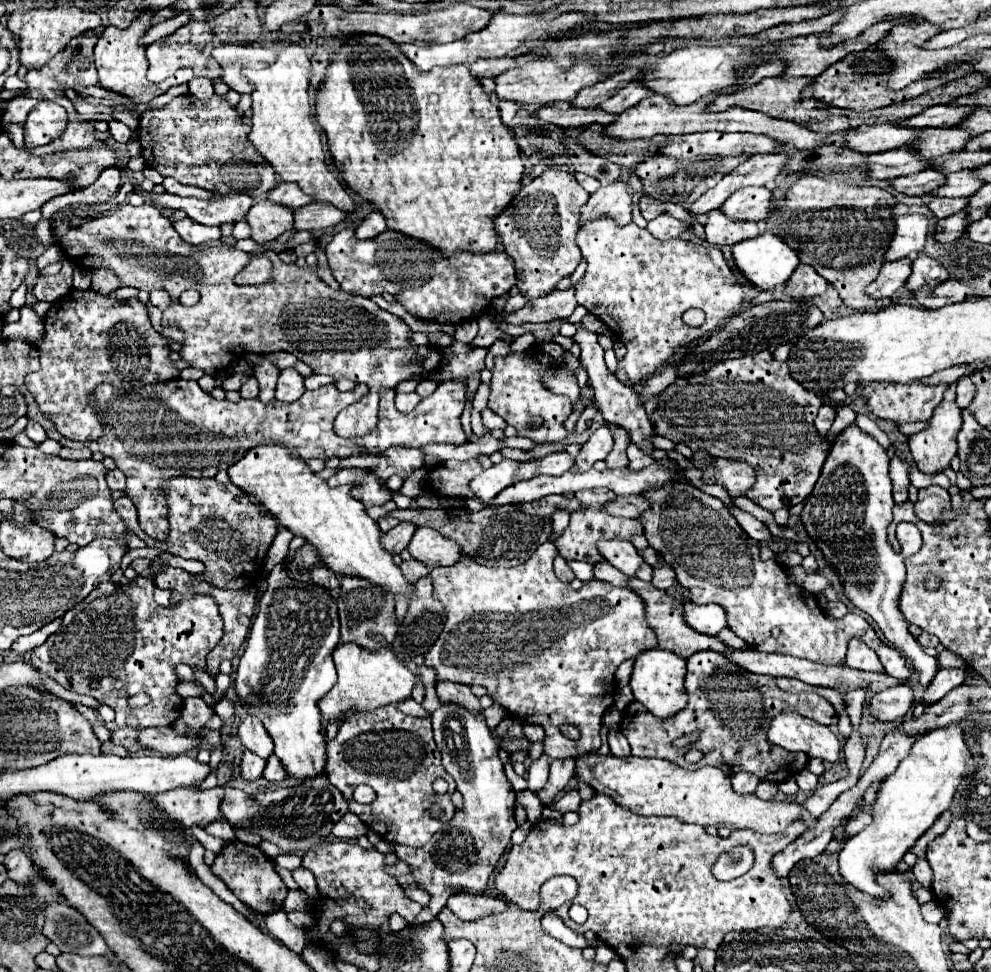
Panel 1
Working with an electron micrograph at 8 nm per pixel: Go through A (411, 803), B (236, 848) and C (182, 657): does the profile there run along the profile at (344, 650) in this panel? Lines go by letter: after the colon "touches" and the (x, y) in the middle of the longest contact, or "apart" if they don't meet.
A: touches (374, 710)
B: apart
C: apart

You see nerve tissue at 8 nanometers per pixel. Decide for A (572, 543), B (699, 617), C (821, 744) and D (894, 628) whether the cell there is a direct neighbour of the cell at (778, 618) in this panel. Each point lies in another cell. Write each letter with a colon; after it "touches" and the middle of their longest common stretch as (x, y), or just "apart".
A: touches (642, 525)
B: touches (713, 603)
C: apart
D: touches (902, 654)

